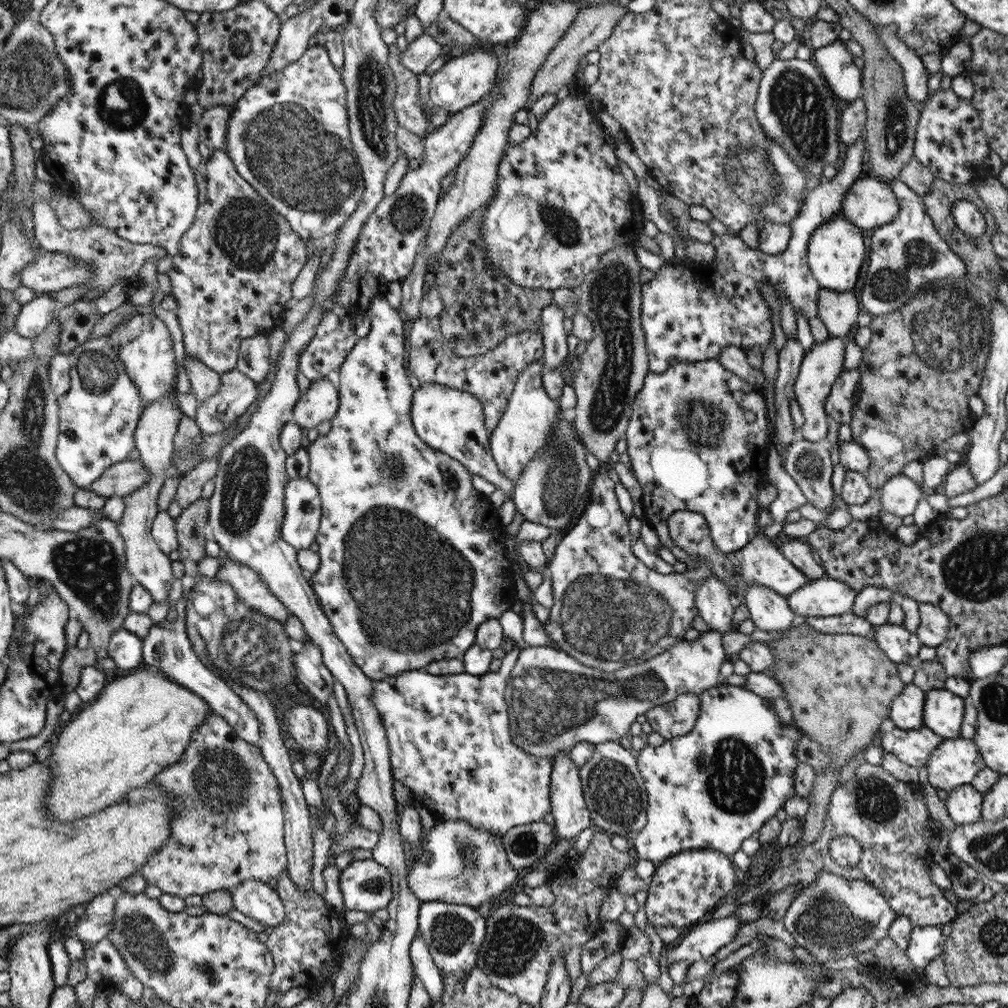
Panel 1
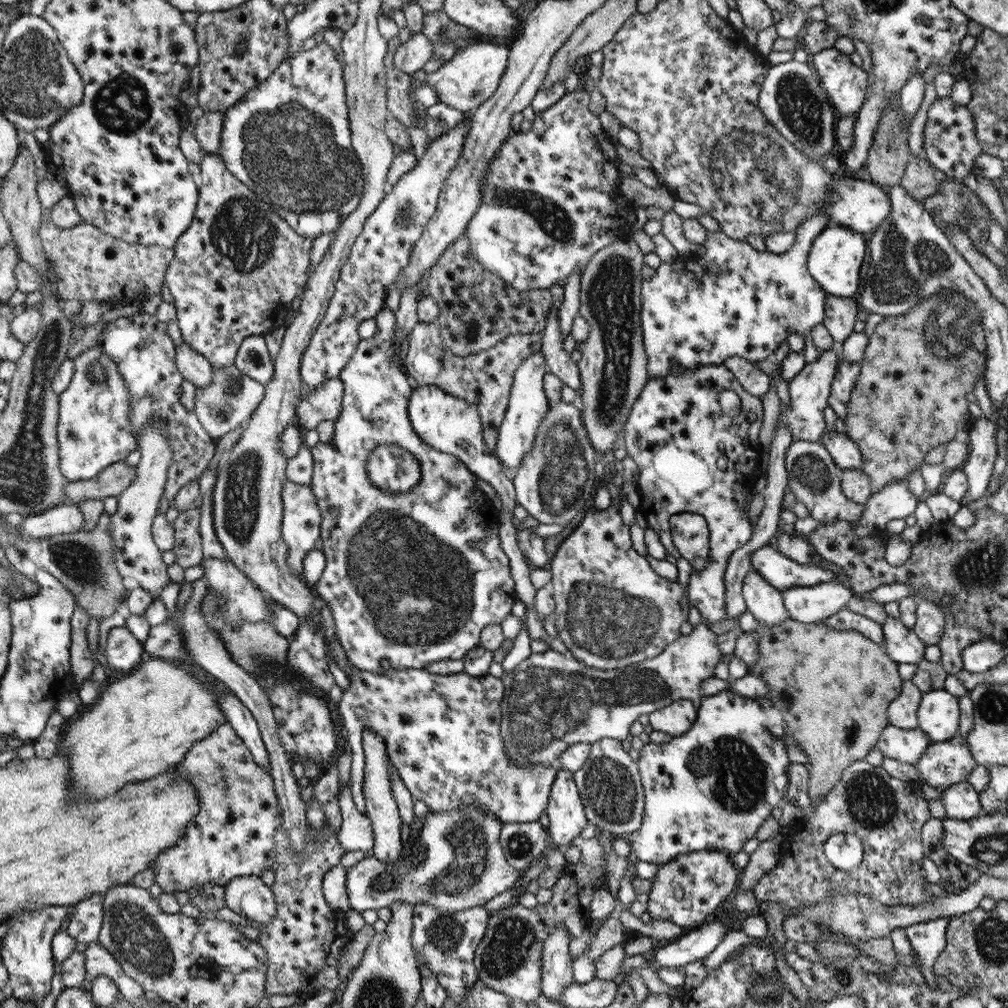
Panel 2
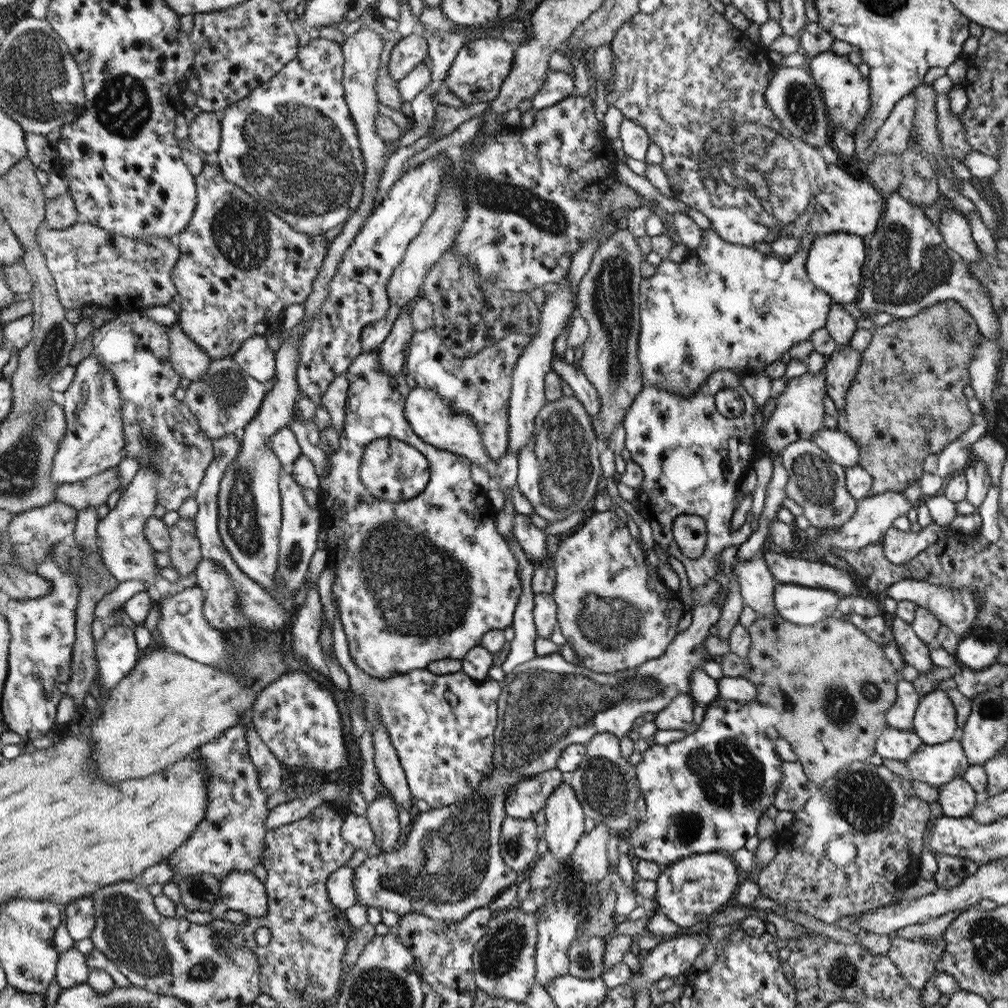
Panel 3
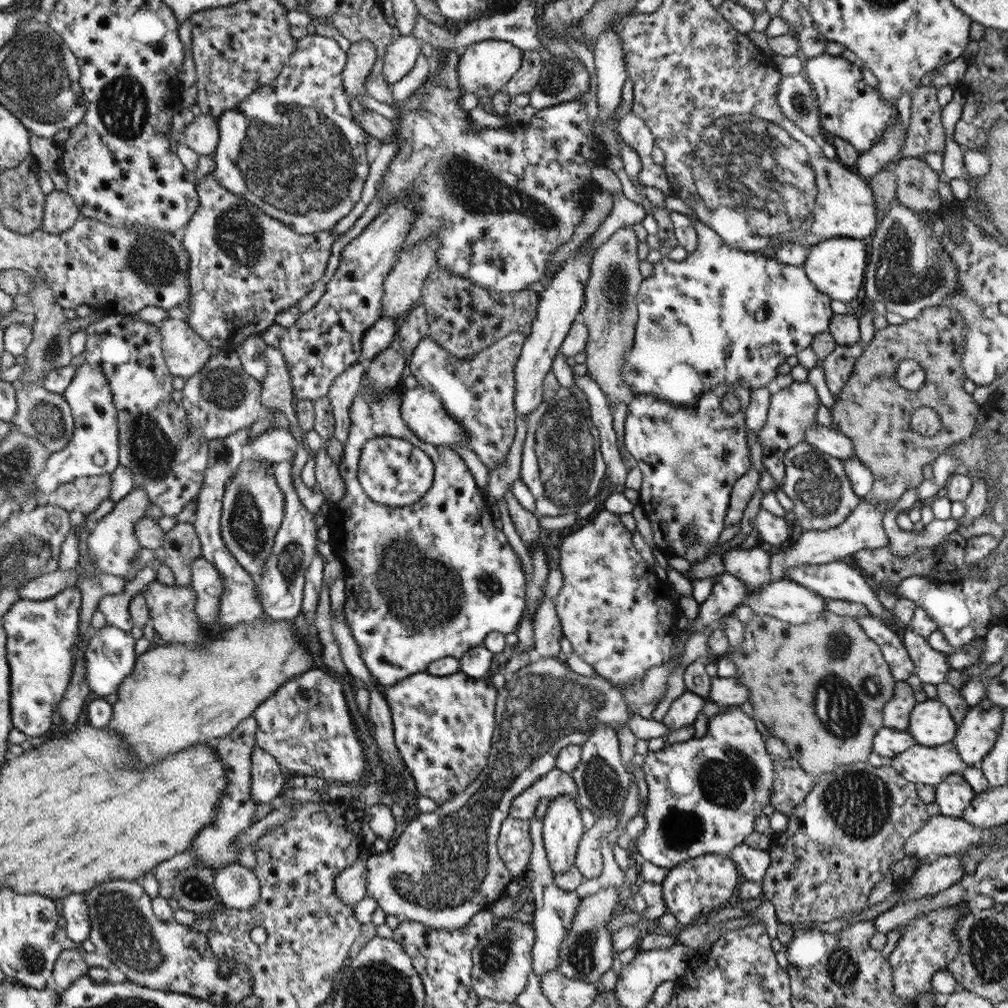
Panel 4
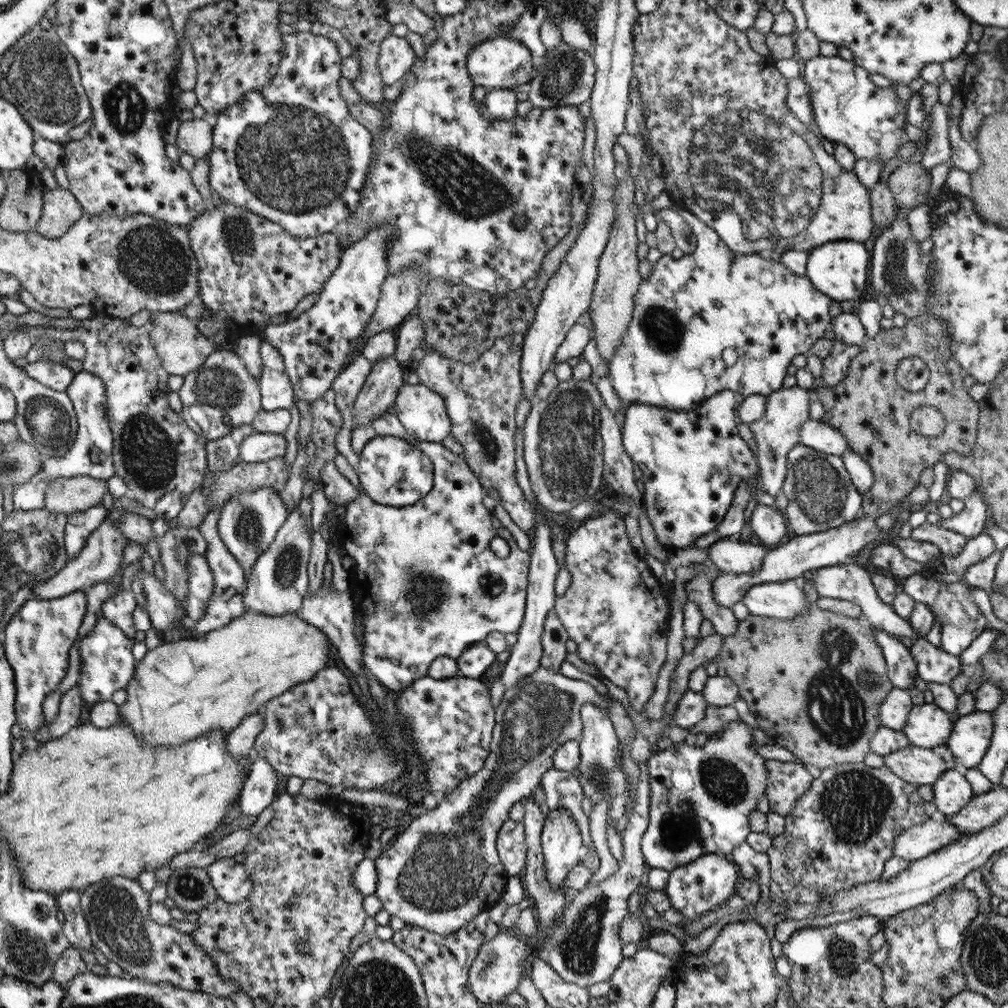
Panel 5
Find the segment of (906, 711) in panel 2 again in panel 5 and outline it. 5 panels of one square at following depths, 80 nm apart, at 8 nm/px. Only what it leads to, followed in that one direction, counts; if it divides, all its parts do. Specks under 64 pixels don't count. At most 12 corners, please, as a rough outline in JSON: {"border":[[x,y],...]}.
{"border":[[893,687],[881,725],[902,731],[913,707],[908,689]]}

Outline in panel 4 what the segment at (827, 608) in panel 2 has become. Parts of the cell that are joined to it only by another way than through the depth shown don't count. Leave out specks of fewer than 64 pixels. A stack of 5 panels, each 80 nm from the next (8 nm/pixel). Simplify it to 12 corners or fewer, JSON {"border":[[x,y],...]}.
{"border":[[786,578],[746,598],[756,615],[820,618],[829,598]]}

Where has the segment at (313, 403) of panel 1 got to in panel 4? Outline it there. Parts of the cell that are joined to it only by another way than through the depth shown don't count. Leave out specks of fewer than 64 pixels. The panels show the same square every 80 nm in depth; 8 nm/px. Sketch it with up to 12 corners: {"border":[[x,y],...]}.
{"border":[[362,359],[332,384],[327,399],[335,415],[335,437],[348,438],[349,410],[367,374]]}

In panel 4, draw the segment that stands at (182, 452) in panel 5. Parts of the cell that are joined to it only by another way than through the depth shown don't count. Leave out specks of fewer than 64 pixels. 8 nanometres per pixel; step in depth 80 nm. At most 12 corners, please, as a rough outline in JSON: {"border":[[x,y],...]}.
{"border":[[160,327],[86,332],[106,373],[120,464],[164,515],[202,490],[211,447],[172,400]]}

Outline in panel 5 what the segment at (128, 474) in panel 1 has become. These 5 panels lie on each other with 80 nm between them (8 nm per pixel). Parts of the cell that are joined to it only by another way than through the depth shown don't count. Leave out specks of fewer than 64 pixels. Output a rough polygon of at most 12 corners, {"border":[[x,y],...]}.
{"border":[[57,478],[44,509],[68,514],[102,503],[107,481]]}

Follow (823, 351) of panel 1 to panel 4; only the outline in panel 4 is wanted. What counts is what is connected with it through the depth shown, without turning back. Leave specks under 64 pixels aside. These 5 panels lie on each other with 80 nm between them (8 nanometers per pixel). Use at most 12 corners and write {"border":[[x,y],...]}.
{"border":[[810,382],[773,390],[758,432],[763,465],[782,486],[784,455],[817,424]]}

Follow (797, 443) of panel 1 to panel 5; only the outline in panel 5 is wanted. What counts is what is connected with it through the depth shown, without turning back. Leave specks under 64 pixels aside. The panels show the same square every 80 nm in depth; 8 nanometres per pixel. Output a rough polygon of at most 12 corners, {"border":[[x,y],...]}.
{"border":[[798,443],[782,514],[800,536],[850,524],[861,495],[843,458]]}

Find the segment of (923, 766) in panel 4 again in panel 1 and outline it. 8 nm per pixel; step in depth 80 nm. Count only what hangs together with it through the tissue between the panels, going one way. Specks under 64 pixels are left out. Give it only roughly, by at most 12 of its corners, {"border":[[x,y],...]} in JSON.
{"border":[[946,739],[928,757],[928,784],[950,792],[987,768],[972,739]]}

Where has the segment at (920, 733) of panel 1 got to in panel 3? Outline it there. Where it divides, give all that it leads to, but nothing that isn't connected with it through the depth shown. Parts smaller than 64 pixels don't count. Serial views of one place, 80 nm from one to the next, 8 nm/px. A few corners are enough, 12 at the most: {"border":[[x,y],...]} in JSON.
{"border":[[887,727],[876,740],[882,759],[906,761],[922,747],[920,736]]}

